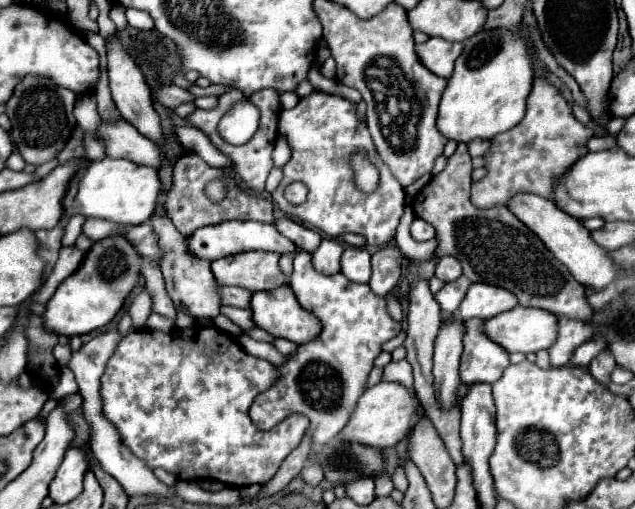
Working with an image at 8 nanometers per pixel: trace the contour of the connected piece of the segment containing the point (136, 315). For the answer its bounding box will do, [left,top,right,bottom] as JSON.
[128,289,152,329]

